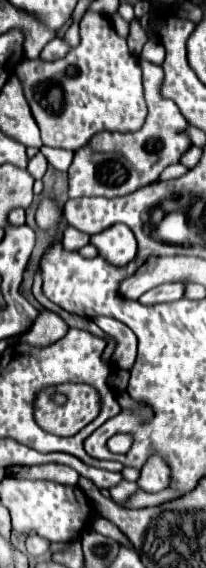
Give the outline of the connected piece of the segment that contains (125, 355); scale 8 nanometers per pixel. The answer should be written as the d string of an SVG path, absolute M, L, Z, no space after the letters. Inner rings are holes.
M98 316L98 318L94 318L94 322L102 328L102 332L106 332L116 342L112 362L118 368L130 370L137 357L137 338L134 336L134 332L126 324L118 322L114 318Z

